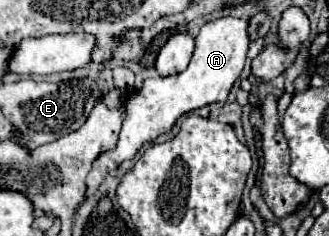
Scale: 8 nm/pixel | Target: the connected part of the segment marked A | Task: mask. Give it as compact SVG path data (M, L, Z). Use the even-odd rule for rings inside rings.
M223 17L205 23L199 35L195 37L195 51L185 71L171 77L145 79L141 89L131 91L127 95L127 99L123 101L123 123L121 123L117 145L111 151L99 153L99 157L93 161L93 167L87 175L85 197L87 199L93 197L109 171L117 169L125 159L133 159L145 143L151 143L159 135L167 133L181 115L205 107L209 103L225 101L233 83L243 71L247 49L249 49L249 39L247 39L245 19Z

